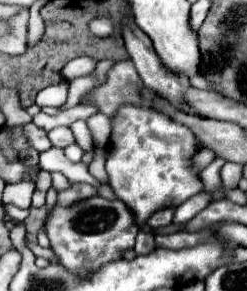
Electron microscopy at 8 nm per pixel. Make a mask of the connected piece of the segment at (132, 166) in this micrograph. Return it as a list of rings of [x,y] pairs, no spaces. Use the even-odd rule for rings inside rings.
[[[123,105],[111,123],[113,149],[107,157],[109,185],[113,187],[115,195],[135,213],[139,227],[143,227],[145,219],[149,219],[149,215],[155,211],[163,207],[177,207],[203,191],[201,179],[191,167],[191,157],[195,155],[195,137],[187,127],[151,107],[135,105]]]

